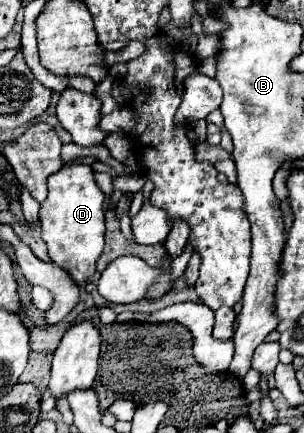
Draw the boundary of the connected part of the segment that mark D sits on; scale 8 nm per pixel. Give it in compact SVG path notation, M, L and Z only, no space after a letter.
M64 166L48 178L48 198L40 206L40 224L52 262L64 268L74 282L88 280L96 272L96 260L104 248L104 192L96 186L90 166Z

